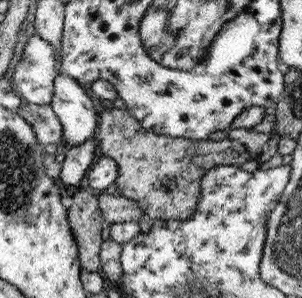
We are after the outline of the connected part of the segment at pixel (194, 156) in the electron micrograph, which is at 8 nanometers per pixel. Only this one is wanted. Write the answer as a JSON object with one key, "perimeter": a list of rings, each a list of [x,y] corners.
{"perimeter":[[[99,107],[97,113],[98,126],[93,136],[97,142],[97,154],[115,161],[117,175],[114,183],[118,194],[135,201],[146,220],[189,218],[200,197],[199,180],[209,168],[240,165],[249,158],[243,145],[229,138],[221,141],[172,138],[144,129],[126,110]]]}

